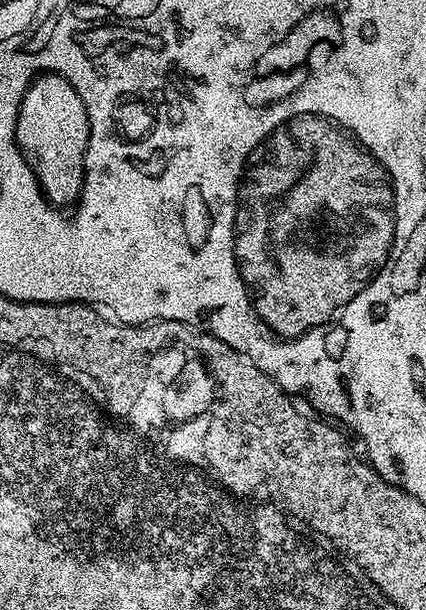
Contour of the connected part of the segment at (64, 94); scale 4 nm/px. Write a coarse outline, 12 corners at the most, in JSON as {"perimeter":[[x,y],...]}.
{"perimeter":[[60,73],[32,78],[16,146],[53,207],[75,206],[92,140]]}

